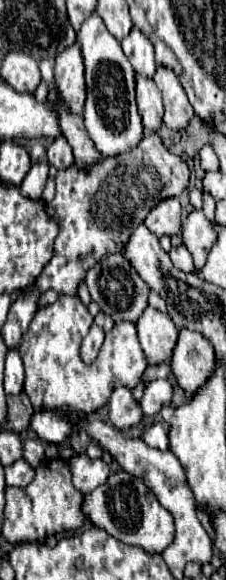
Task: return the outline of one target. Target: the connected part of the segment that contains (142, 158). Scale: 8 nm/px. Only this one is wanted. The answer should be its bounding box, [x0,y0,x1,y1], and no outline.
[24,133,190,295]

